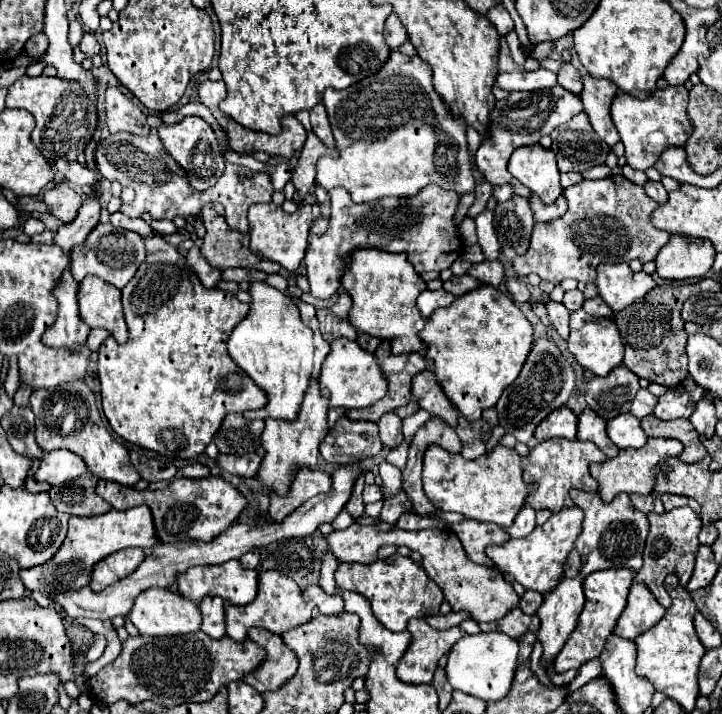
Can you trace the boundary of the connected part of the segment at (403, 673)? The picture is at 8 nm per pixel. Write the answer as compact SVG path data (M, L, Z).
M412 619L408 623L408 631L412 635L412 643L398 665L398 677L404 683L414 685L432 683L434 669L438 667L440 657L446 655L458 639L468 635L460 627L452 627L446 631L432 629L426 619Z

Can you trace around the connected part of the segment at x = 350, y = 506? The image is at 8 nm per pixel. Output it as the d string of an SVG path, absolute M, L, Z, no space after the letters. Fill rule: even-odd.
M360 477L354 485L354 491L352 491L352 497L350 501L346 503L346 511L352 515L352 517L362 517L364 515L364 503L362 503L362 487L364 487L364 477Z

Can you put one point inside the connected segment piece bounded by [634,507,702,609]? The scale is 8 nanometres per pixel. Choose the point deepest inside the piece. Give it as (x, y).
(671, 547)

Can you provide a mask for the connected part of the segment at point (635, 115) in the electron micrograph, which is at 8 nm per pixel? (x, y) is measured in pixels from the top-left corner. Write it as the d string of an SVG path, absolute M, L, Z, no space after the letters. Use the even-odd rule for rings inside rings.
M666 87L656 89L652 99L632 99L632 95L616 95L612 103L612 121L620 133L620 141L626 147L626 163L632 169L646 171L654 167L658 157L668 147L682 147L694 127L686 113L688 107L688 91L686 87Z

